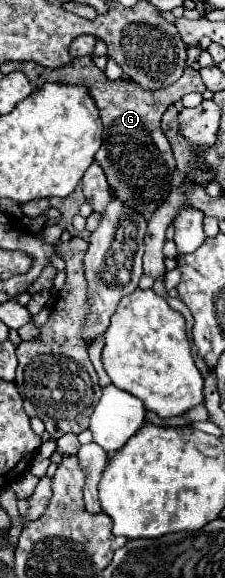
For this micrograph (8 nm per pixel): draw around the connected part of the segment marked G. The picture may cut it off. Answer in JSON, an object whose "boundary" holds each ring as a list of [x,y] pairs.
{"boundary":[[[78,57],[66,67],[46,69],[42,71],[40,65],[22,61],[18,69],[26,73],[34,89],[40,89],[42,83],[66,83],[66,85],[84,85],[90,97],[96,101],[100,109],[104,133],[102,133],[102,147],[96,153],[98,165],[104,169],[110,193],[116,195],[120,201],[126,201],[130,207],[138,209],[144,219],[150,219],[152,213],[166,201],[168,193],[172,191],[172,177],[174,177],[174,157],[170,153],[170,143],[162,133],[160,119],[168,105],[180,101],[186,93],[204,93],[206,85],[202,85],[200,73],[192,67],[184,69],[184,75],[172,83],[170,87],[162,87],[158,91],[148,91],[136,85],[134,81],[110,81],[102,69],[98,69],[90,57]]]}

